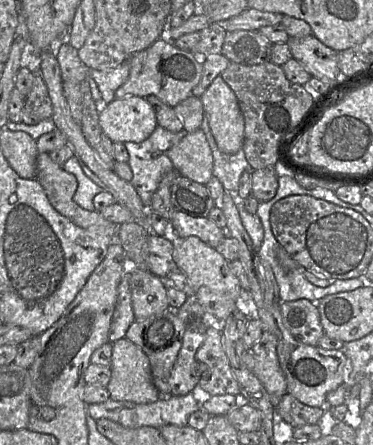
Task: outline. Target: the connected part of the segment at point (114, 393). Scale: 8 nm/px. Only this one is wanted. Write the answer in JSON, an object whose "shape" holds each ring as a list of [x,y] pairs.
{"shape":[[[121,338],[112,343],[110,370],[109,399],[147,404],[162,397],[153,383],[147,355],[130,340]]]}

